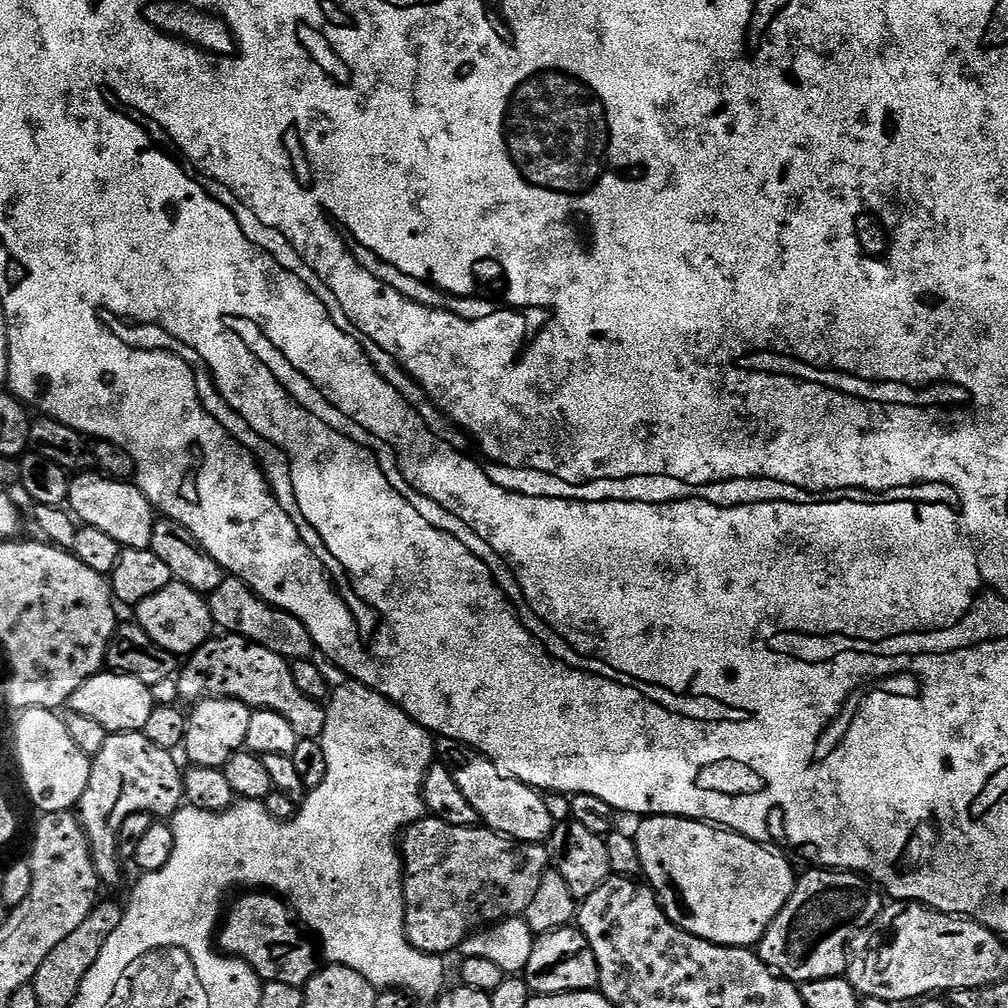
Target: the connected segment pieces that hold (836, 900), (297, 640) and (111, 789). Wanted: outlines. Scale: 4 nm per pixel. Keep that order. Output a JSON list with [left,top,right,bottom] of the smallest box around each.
[[758,868,882,986],[206,578,314,662],[78,732,185,888]]

